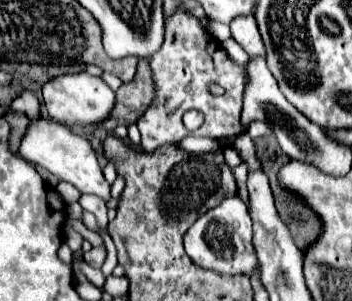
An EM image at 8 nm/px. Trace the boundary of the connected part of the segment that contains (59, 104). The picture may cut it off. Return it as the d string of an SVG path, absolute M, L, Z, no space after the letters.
M88 73L56 77L42 87L42 93L48 115L64 125L98 125L106 121L114 109L114 91L100 77Z

